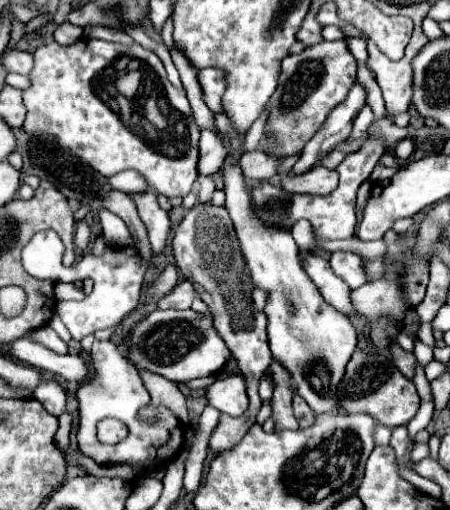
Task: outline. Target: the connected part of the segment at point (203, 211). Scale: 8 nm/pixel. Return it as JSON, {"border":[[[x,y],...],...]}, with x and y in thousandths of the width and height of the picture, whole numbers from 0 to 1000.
{"border":[[[433,400],[398,439],[384,475],[389,475],[384,498],[393,510],[393,525],[407,533],[416,549],[433,557],[433,569],[442,573],[447,588],[464,600],[487,659],[500,667],[504,682],[527,706],[536,733],[549,745],[549,773],[553,773],[549,808],[531,820],[491,812],[487,831],[469,851],[464,882],[482,894],[504,886],[509,878],[522,878],[522,871],[531,871],[536,859],[549,851],[549,843],[567,831],[567,820],[576,812],[580,780],[571,773],[571,757],[607,706],[593,675],[593,620],[589,612],[576,612],[562,596],[558,573],[567,557],[540,510],[540,494],[522,463],[513,427],[496,404],[478,408],[469,400]]]}

